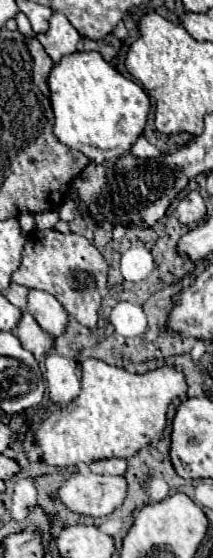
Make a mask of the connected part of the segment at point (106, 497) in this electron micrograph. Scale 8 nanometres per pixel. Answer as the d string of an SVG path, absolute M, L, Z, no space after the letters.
M76 472L62 484L58 496L68 510L102 518L124 502L126 490L124 476Z

